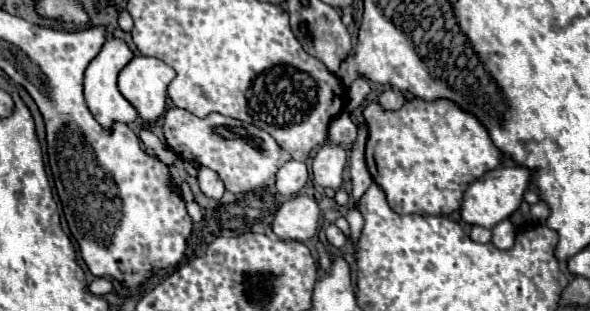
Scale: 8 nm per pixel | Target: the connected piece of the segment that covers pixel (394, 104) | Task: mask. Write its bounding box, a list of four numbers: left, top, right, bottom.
[378,89,404,109]

